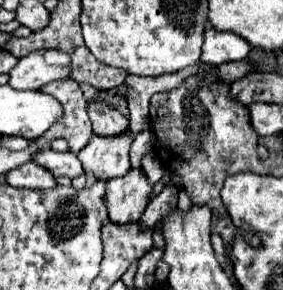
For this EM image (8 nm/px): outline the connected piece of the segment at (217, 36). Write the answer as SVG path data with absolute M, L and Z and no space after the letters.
M207 28L201 60L217 66L225 62L239 62L247 58L249 50L251 46L243 38L237 38L237 34L229 34L229 32L221 34L219 30Z

